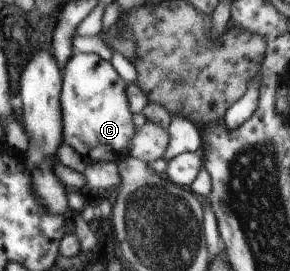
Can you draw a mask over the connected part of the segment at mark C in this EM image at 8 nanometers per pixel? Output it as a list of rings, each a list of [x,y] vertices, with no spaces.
[[[78,53],[67,62],[63,73],[63,91],[61,92],[61,103],[63,108],[63,122],[66,122],[66,140],[72,144],[87,164],[96,161],[108,161],[119,163],[131,156],[133,140],[137,133],[137,126],[134,124],[134,113],[130,110],[128,100],[128,84],[122,76],[116,72],[110,61],[102,58],[96,53]]]

